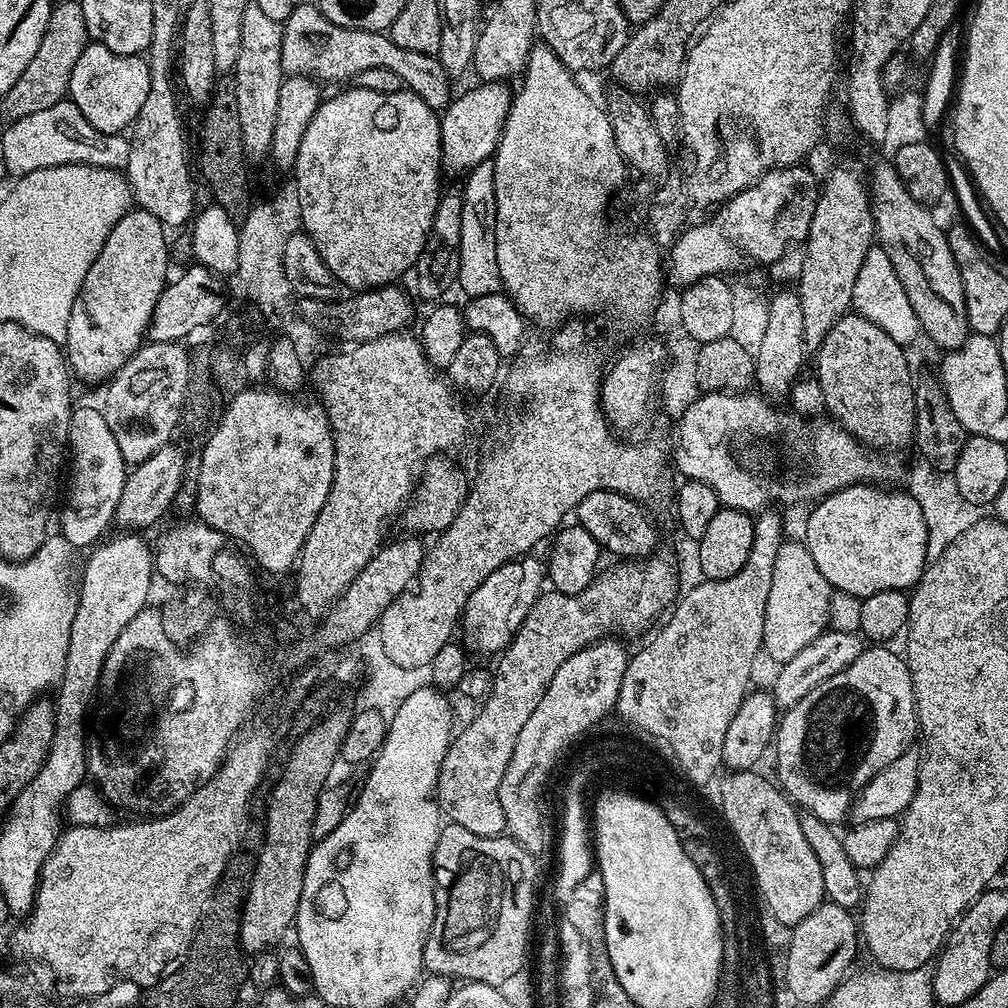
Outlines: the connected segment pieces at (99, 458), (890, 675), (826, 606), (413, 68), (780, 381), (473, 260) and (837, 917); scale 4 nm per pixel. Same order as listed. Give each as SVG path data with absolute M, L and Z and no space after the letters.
M73 407L67 451L70 453L70 468L72 464L72 481L66 484L68 501L65 504L63 501L58 516L58 532L73 549L88 550L105 535L103 532L107 530L108 523L111 525L115 521L129 469L122 458L122 450L118 450L114 430L110 430L99 407Z
M865 647L863 654L854 658L850 666L826 678L822 686L814 686L802 702L787 709L778 720L774 733L774 756L776 752L779 787L797 809L831 826L838 825L839 820L849 819L852 803L866 782L870 782L878 770L890 766L890 762L894 762L894 758L901 756L906 749L913 747L912 739L918 736L916 699L907 659L888 648L891 647Z
M785 539L780 545L774 558L770 598L766 602L762 652L776 666L794 658L798 650L810 646L810 642L814 642L814 638L818 638L829 627L832 615L833 586L826 582L826 578L822 578L822 570L818 570L814 558L810 558L808 545L796 540Z
M301 2L290 14L288 20L282 24L284 33L282 34L282 66L287 75L309 76L317 82L323 80L348 80L351 76L356 76L359 72L372 72L375 68L385 68L392 76L397 76L401 80L403 87L409 92L418 94L426 106L443 110L452 103L454 91L452 92L453 77L443 68L442 62L437 55L418 54L418 50L402 50L393 42L391 35L383 32L371 32L370 30L358 30L357 28L343 28L334 22L330 22L320 12L315 3Z
M799 291L792 292L776 292L767 301L769 318L767 319L766 331L763 333L762 342L759 343L754 353L754 380L758 385L759 391L769 398L782 398L789 395L789 389L792 383L798 380L801 375L800 367L804 364L804 355L806 349L804 347L804 339L802 338L802 302L800 301Z
M483 160L478 166L468 169L462 180L464 201L462 202L461 257L458 263L456 284L465 292L465 297L494 295L501 291L498 274L498 250L496 249L496 199L494 198L494 162Z
M825 902L818 905L814 911L802 922L798 922L792 931L792 937L783 957L785 970L782 973L784 984L788 987L788 992L800 1004L820 1004L831 1000L832 992L849 975L852 962L856 958L856 944L858 948L858 924L849 909L841 905Z

